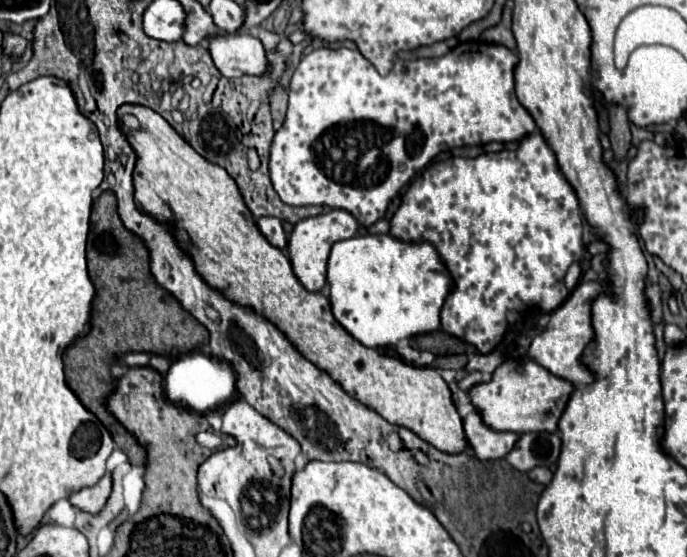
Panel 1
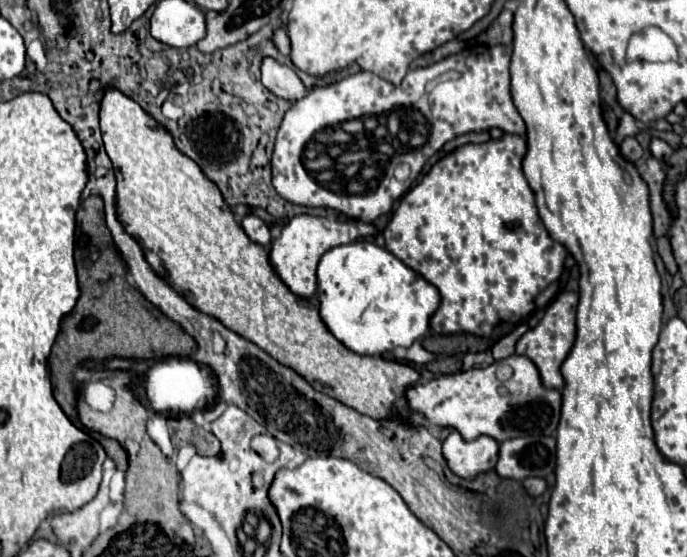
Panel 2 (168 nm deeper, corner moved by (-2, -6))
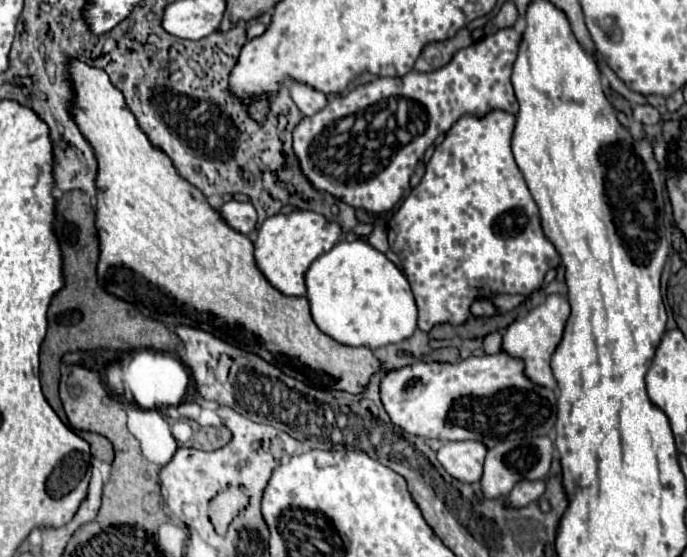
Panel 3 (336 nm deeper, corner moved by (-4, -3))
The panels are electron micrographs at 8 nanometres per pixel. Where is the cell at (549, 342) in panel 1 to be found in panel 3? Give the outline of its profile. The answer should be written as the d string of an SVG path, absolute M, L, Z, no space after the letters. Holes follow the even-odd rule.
M548 295L548 299L536 309L532 309L524 319L510 323L502 335L502 351L510 357L522 359L526 377L532 383L538 383L540 387L556 389L556 379L550 369L550 357L562 339L562 331L564 331L568 315L570 315L568 299L562 295Z

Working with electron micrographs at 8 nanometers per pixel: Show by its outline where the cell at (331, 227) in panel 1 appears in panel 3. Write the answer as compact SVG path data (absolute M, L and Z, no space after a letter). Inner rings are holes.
M292 211L288 215L278 213L268 217L260 229L258 237L254 241L254 259L262 275L268 279L272 287L276 287L280 293L288 297L300 297L306 293L304 285L304 273L310 267L310 263L330 251L340 241L340 227L336 223L330 223L318 213L312 211Z

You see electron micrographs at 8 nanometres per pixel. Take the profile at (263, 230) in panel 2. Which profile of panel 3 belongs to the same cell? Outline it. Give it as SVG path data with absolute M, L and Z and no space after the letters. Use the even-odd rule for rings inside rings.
M232 199L222 203L222 207L218 207L216 211L226 221L226 225L230 225L238 233L248 235L256 227L256 209L252 207L252 203L240 203Z

